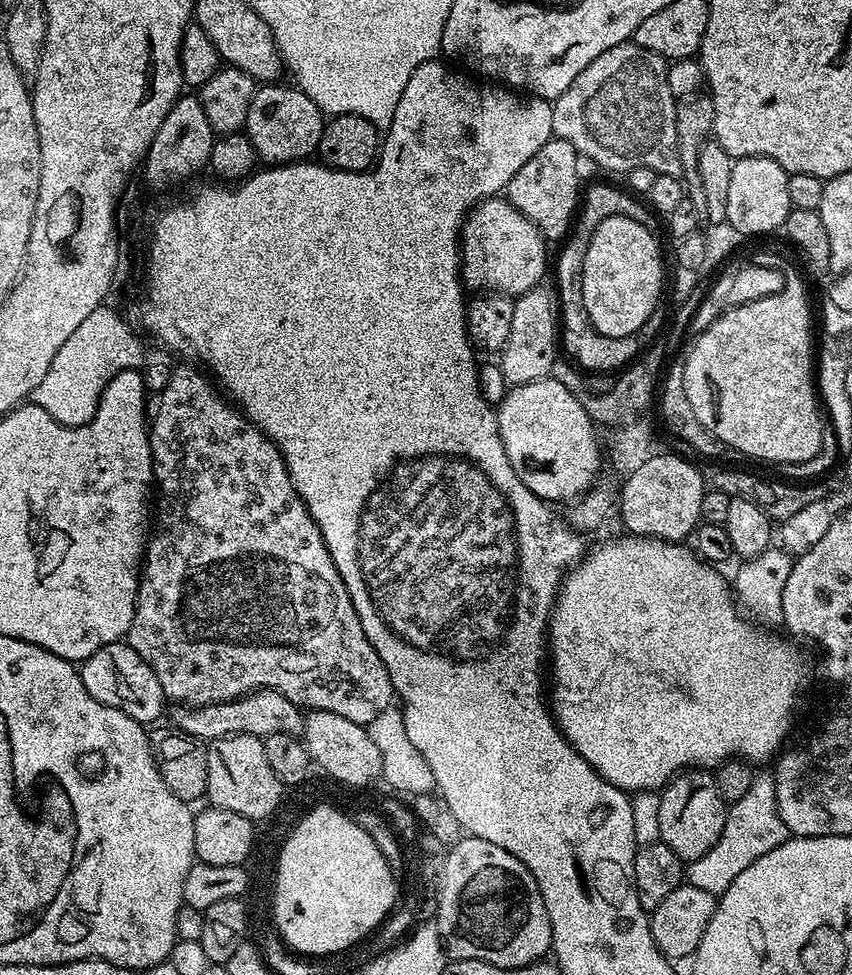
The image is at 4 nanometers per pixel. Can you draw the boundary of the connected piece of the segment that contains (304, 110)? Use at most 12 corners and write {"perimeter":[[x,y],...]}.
{"perimeter":[[257,87],[243,126],[268,166],[307,161],[324,113],[301,88]]}

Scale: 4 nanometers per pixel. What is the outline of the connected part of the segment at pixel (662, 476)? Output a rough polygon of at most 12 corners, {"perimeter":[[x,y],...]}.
{"perimeter":[[657,454],[629,471],[618,516],[634,536],[684,542],[706,476]]}

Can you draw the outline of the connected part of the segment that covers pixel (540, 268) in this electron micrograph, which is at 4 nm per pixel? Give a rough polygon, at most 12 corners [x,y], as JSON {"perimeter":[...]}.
{"perimeter":[[507,198],[460,233],[468,290],[513,298],[549,271],[540,231]]}

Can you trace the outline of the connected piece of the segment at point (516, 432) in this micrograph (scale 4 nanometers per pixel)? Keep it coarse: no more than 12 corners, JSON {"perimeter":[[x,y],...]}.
{"perimeter":[[551,378],[495,409],[510,466],[545,502],[597,483],[597,425]]}

